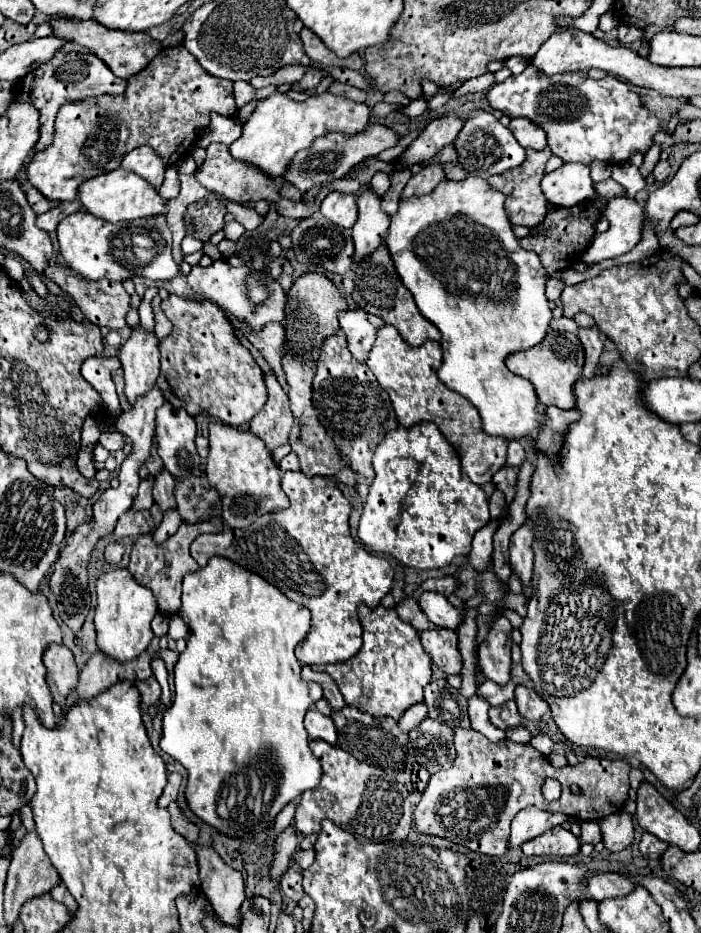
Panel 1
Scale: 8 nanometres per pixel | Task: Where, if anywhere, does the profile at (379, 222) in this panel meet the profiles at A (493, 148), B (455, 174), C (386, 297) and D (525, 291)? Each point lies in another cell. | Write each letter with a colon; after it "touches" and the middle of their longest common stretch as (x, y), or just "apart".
A: apart
B: apart
C: touches (369, 256)
D: touches (388, 228)

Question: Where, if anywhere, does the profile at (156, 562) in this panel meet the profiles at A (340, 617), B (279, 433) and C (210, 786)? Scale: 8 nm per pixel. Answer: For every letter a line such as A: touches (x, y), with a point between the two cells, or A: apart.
A: touches (193, 541)
B: apart
C: touches (181, 587)

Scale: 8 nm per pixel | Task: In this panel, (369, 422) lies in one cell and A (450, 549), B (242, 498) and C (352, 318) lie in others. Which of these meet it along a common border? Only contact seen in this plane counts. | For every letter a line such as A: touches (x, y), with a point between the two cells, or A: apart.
A: touches (374, 452)
B: apart
C: touches (347, 346)

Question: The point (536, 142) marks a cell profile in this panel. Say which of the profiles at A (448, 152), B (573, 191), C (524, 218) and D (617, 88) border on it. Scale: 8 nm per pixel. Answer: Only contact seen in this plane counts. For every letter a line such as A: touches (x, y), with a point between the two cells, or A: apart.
A: apart
B: apart
C: touches (536, 149)
D: touches (535, 124)

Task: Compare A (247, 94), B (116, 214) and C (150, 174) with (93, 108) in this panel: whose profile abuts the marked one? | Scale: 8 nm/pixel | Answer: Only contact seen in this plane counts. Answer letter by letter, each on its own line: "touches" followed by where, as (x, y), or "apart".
A: touches (234, 98)
B: touches (95, 176)
C: touches (142, 146)

